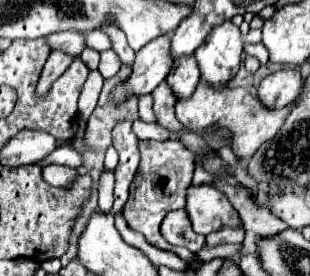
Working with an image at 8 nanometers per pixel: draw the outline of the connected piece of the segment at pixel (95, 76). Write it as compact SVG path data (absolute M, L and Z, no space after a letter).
M97 69L90 71L79 97L78 117L80 119L87 120L94 111L102 90L103 81L104 79Z

